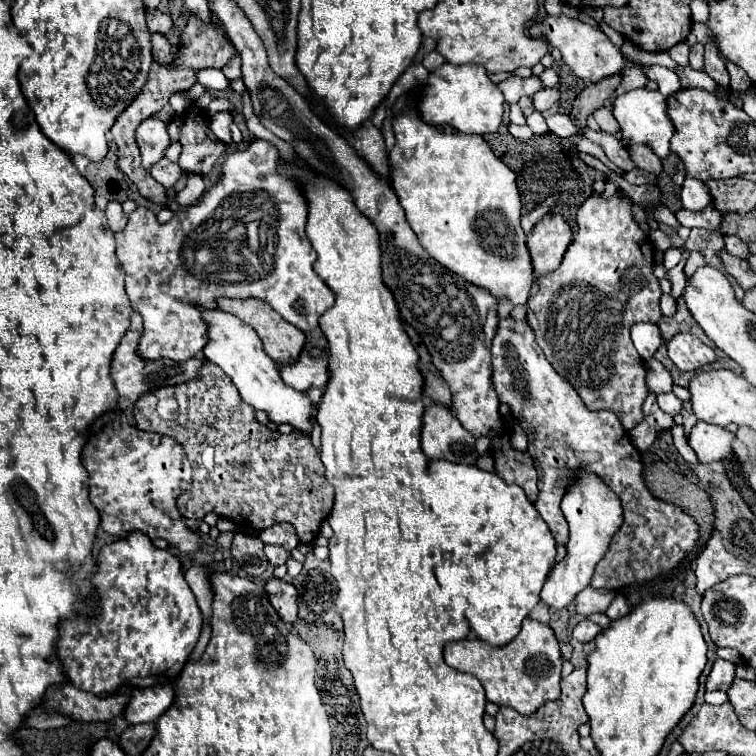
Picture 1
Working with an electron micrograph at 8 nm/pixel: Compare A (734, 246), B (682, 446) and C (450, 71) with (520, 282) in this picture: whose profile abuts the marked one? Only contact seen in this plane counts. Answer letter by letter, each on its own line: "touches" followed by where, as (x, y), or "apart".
A: apart
B: apart
C: touches (443, 125)

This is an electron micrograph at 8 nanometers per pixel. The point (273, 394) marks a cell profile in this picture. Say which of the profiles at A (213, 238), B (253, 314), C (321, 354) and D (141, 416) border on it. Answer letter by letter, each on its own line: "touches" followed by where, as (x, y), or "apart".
A: touches (207, 325)
B: touches (251, 329)
C: touches (286, 383)
D: touches (233, 383)

